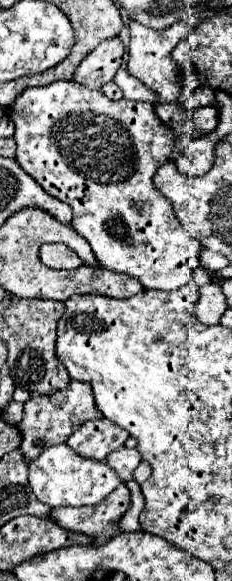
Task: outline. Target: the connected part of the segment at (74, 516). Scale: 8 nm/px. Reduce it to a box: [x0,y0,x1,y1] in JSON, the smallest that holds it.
[52,484,130,538]

